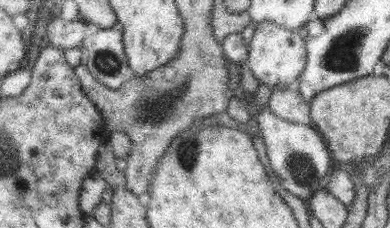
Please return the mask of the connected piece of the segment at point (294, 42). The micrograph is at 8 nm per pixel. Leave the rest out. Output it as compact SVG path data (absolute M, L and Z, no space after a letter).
M273 22L254 23L254 33L248 46L245 69L251 70L260 84L272 91L297 88L298 78L306 65L306 46L298 31L290 31Z

